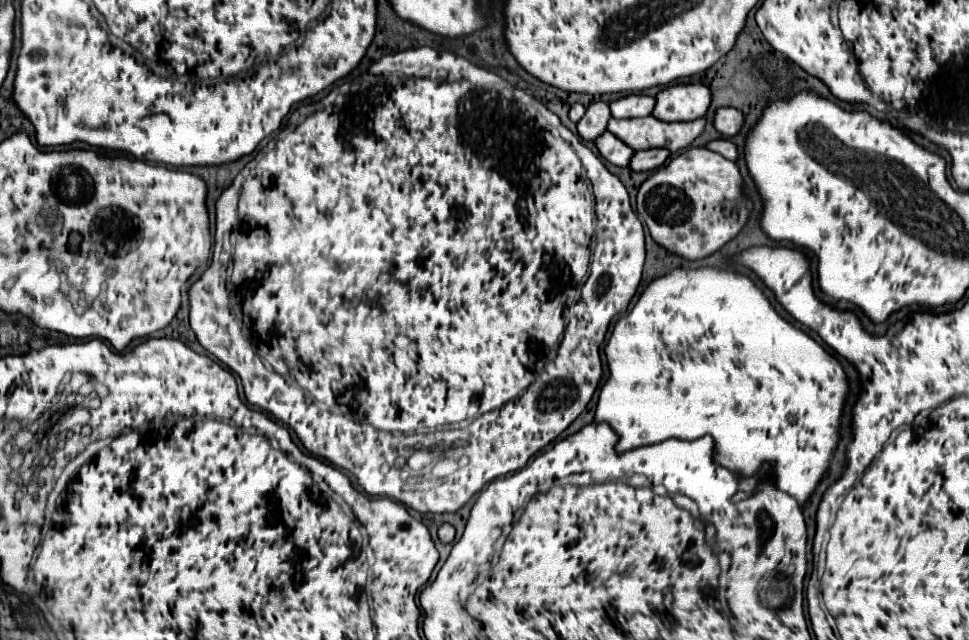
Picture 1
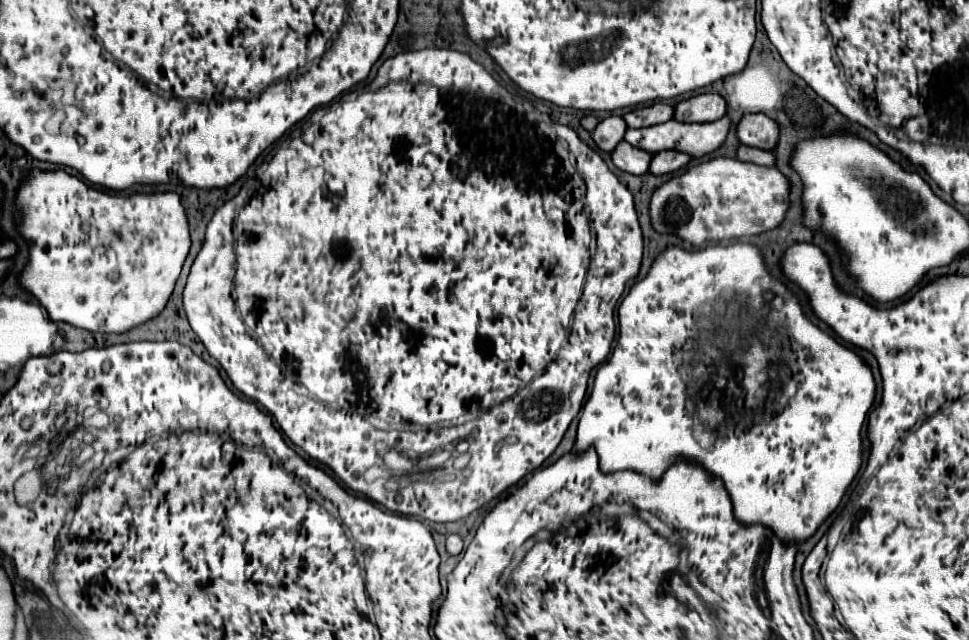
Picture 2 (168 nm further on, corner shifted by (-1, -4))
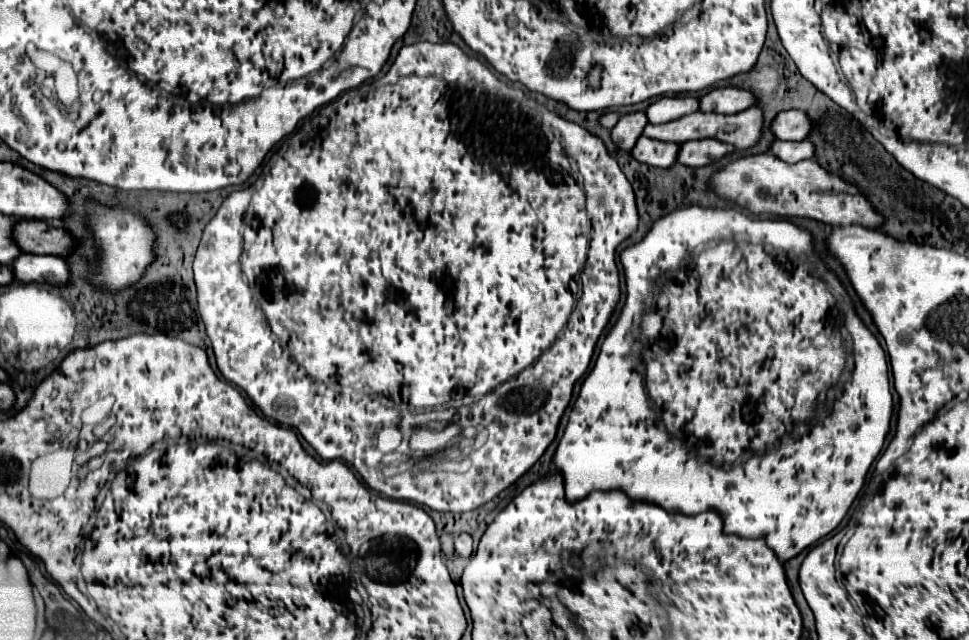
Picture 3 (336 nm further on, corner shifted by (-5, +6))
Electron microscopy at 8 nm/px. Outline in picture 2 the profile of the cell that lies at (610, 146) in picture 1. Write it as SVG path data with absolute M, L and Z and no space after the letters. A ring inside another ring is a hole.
M626 140L622 144L618 144L616 152L612 152L612 162L630 174L646 174L652 162L652 154L640 148L634 148L632 144L628 144Z

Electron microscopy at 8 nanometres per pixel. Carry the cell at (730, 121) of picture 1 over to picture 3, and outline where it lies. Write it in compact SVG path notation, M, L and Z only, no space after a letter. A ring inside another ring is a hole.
M800 110L778 112L770 124L770 132L778 140L804 140L810 132L810 120Z

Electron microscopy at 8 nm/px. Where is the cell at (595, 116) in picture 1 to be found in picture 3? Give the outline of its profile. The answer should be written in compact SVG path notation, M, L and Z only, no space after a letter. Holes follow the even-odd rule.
M630 112L630 114L624 114L620 116L620 120L616 122L616 126L612 128L610 136L612 136L612 142L622 148L622 150L632 150L632 146L636 144L638 136L642 134L644 126L646 126L646 114L644 112Z

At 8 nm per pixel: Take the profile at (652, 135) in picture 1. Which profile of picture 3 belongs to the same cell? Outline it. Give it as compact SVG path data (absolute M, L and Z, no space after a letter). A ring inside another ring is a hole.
M752 106L752 108L746 108L738 114L716 114L716 112L694 112L694 114L686 114L682 118L676 118L676 120L670 120L666 124L648 124L646 130L644 130L644 136L648 138L654 138L654 140L662 140L662 142L676 142L676 144L682 144L686 140L700 140L700 138L714 138L714 140L720 140L720 142L726 142L730 146L736 146L740 150L744 148L750 148L758 142L762 134L762 112L760 108Z

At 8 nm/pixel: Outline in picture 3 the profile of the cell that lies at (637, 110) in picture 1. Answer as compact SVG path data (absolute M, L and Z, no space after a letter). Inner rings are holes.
M664 96L646 108L646 118L650 124L664 124L696 110L698 98L694 96Z

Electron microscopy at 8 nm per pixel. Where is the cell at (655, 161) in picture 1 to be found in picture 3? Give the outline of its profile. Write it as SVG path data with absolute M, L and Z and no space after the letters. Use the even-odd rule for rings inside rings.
M690 140L680 144L678 162L684 166L706 166L710 162L720 160L732 150L732 146L718 140Z

